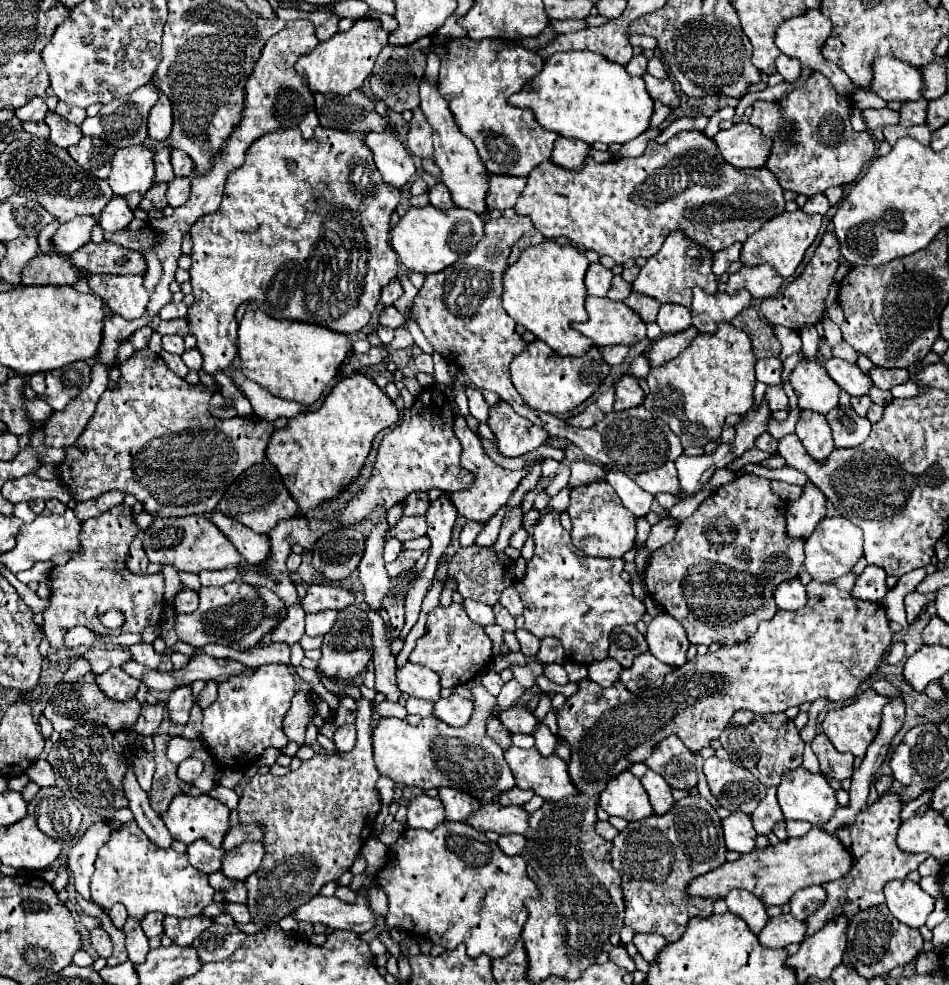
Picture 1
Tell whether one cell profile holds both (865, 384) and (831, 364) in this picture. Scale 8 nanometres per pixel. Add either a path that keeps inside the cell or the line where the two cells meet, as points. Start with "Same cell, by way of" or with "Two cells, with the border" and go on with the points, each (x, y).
Same cell, by way of (853, 386)

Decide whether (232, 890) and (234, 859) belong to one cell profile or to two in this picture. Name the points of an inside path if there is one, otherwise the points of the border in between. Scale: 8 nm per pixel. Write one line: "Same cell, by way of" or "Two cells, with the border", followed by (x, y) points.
Two cells, with the border (221, 872), (223, 873), (223, 876), (228, 877), (228, 879), (236, 880), (239, 882), (245, 882)

